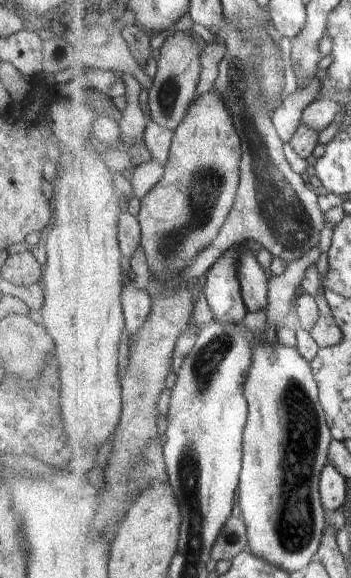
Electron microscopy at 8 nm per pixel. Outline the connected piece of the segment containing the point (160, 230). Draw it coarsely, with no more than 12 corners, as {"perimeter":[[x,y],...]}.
{"perimeter":[[213,89],[140,195],[150,275],[173,281],[219,237],[238,197],[234,114]]}

